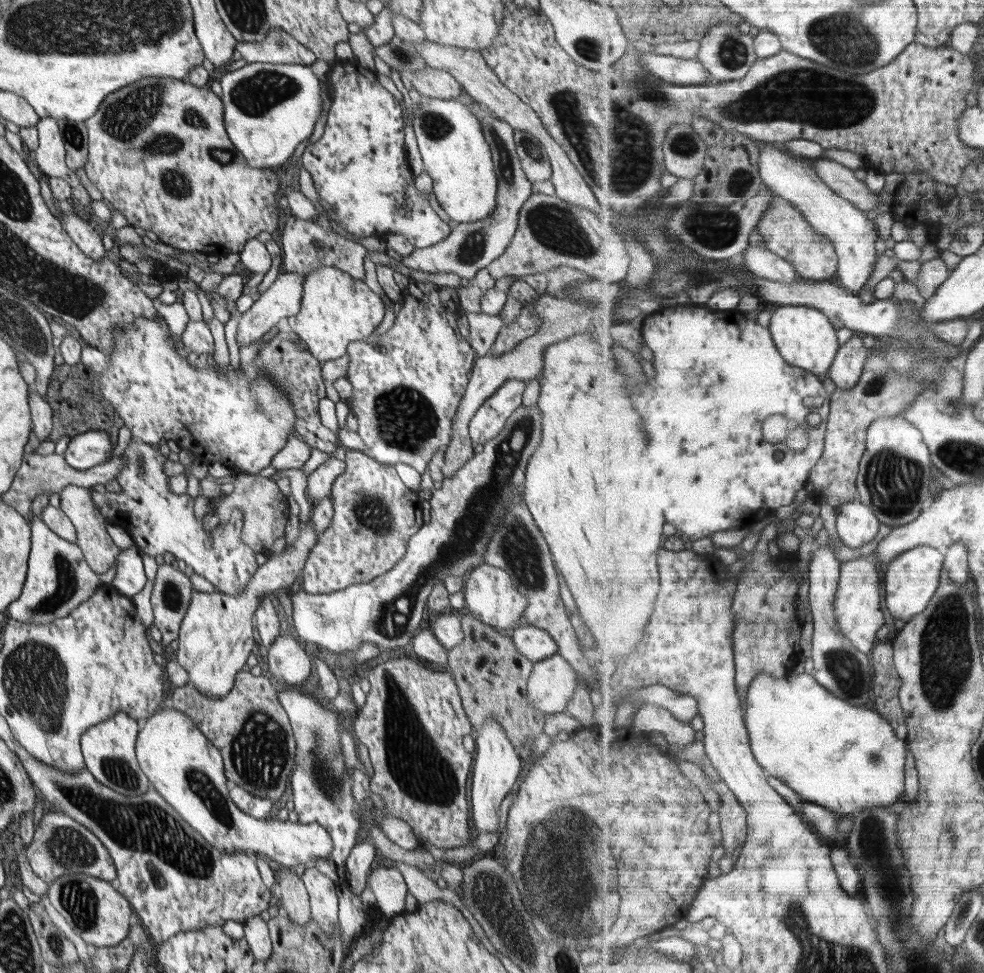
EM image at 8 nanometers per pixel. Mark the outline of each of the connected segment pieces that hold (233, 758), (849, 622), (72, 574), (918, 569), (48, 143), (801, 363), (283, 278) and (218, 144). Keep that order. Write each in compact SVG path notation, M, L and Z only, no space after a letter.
M240 670L232 690L223 697L212 698L209 694L202 694L201 690L189 683L176 687L172 694L174 709L186 713L221 752L225 775L230 784L237 784L254 796L269 798L273 803L280 800L282 794L286 792L286 784L290 780L290 774L294 768L294 754L296 754L291 721L282 708L277 693L277 684L266 675L254 676L250 671Z
M873 555L850 560L843 564L843 577L837 596L836 615L841 629L854 644L864 652L871 653L881 643L878 632L888 624L888 616L884 612L884 592L882 592L882 576Z
M41 517L31 518L31 551L28 559L27 577L22 594L8 606L7 618L18 622L50 624L58 618L68 617L70 612L82 605L102 582L88 566L81 548L60 538L46 526Z
M926 544L905 552L889 565L886 598L887 606L895 618L909 622L929 609L941 589L946 561L946 551Z
M52 117L40 119L35 127L38 132L39 145L31 153L34 163L47 178L56 177L68 182L73 188L71 198L74 203L79 202L84 208L89 208L93 200L76 178L75 171L68 168L66 164L66 147L63 137L58 132L58 119Z
M781 305L772 314L770 329L786 361L796 367L828 377L842 349L838 338L839 329L829 314L810 305Z
M287 273L278 275L274 282L264 293L258 294L251 308L246 313L238 313L238 328L236 329L236 342L242 348L256 341L260 341L272 327L276 327L282 318L296 316L300 310L303 295L305 274Z
M145 76L129 84L112 94L106 95L104 102L98 107L92 118L85 121L88 138L88 162L84 165L84 170L88 178L100 190L103 200L115 210L119 210L130 226L139 226L145 230L155 232L161 242L174 247L176 250L190 252L204 252L208 256L216 255L218 257L228 256L242 252L244 245L250 239L256 239L260 232L269 232L275 236L279 234L287 212L280 214L278 211L278 193L281 192L280 177L273 169L254 169L243 157L242 153L235 153L236 148L231 138L226 134L225 108L221 98L213 93L209 86L196 87L188 80L176 80L175 78L154 78Z

